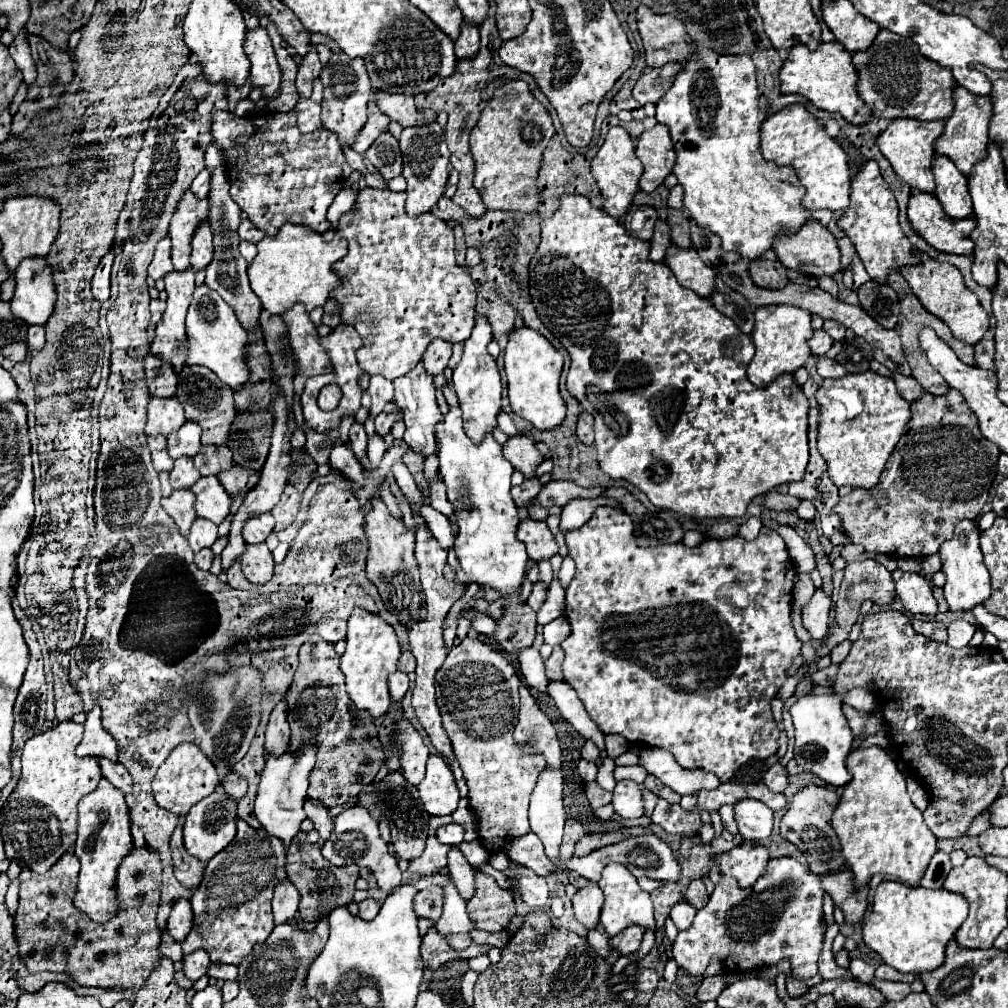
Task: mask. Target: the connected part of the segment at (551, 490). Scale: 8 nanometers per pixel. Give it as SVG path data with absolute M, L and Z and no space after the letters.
M551 481L547 483L541 493L537 495L537 499L533 501L535 505L543 505L543 507L551 507L551 505L567 505L573 499L597 499L603 495L603 487L593 487L593 489L585 489L575 485L573 481Z

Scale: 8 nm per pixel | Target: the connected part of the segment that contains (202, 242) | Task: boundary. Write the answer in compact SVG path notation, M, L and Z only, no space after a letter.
M201 225L193 235L193 253L191 253L191 267L193 271L203 271L213 261L213 233L209 225Z

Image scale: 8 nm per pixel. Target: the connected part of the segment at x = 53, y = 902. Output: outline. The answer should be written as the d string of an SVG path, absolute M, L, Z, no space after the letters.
M133 849L121 863L117 875L119 913L99 925L85 917L73 905L77 887L79 859L65 853L45 875L23 869L19 875L21 895L15 915L15 939L31 973L57 971L67 973L83 987L105 989L141 989L153 967L161 961L161 931L157 925L157 907L161 895L161 863L153 849Z

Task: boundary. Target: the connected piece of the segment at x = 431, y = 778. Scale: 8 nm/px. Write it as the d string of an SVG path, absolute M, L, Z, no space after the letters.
M439 755L429 757L427 775L417 789L429 815L451 815L461 799L455 777L449 765Z

